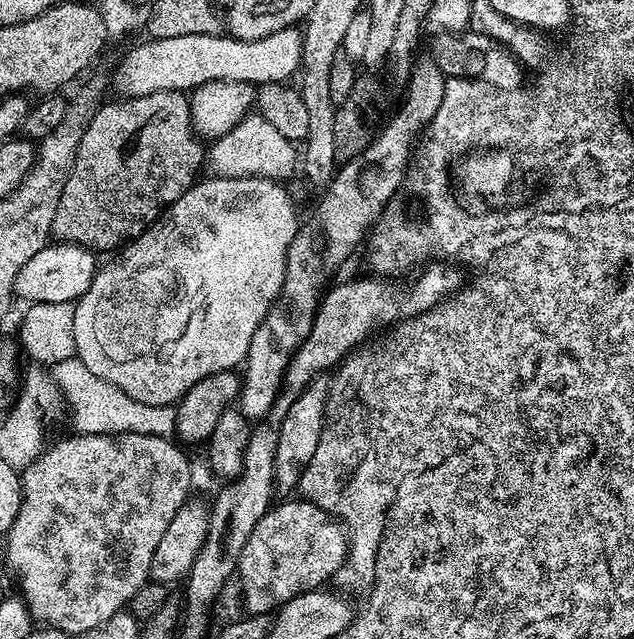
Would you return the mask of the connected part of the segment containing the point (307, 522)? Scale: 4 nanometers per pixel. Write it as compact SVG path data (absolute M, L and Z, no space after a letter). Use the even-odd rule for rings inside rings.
M294 499L295 501L283 501L267 510L263 518L253 527L252 534L241 551L237 566L237 580L239 589L243 592L243 605L248 614L270 614L279 609L287 601L311 590L318 590L326 586L327 580L334 578L342 569L339 562L339 553L347 553L348 549L339 549L339 534L345 531L344 526L338 520L332 518L321 507L317 507L311 501Z

